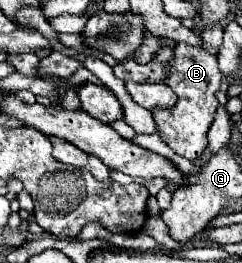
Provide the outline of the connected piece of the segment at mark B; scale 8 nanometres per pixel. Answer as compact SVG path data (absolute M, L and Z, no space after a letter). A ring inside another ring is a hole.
M179 43L175 47L175 59L171 63L171 75L167 77L167 85L175 91L177 103L173 111L155 109L153 119L159 129L161 139L179 155L195 161L207 147L207 127L211 125L213 113L219 107L215 93L219 91L223 73L219 71L217 57L207 53L201 47L191 47L187 43Z

